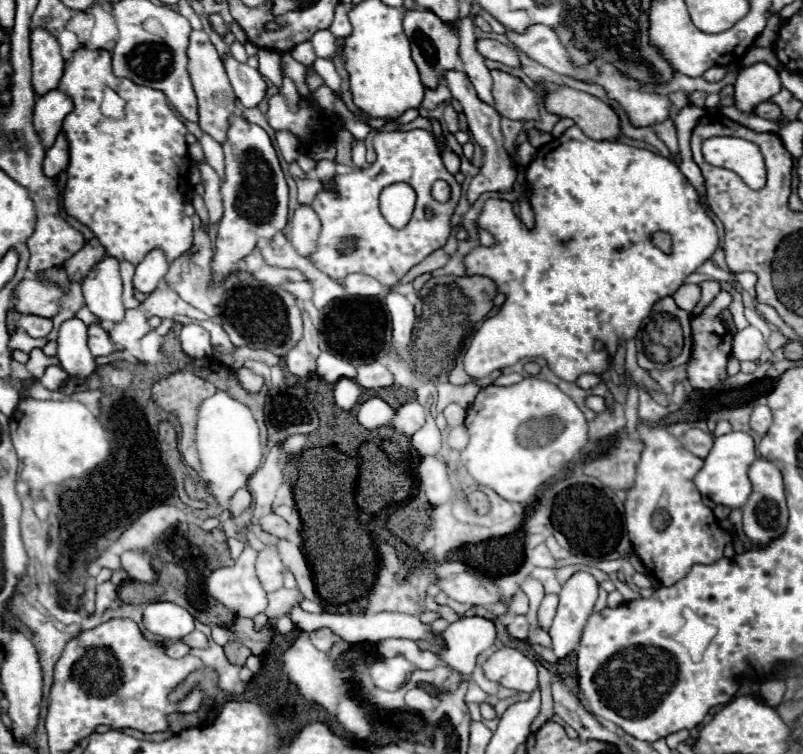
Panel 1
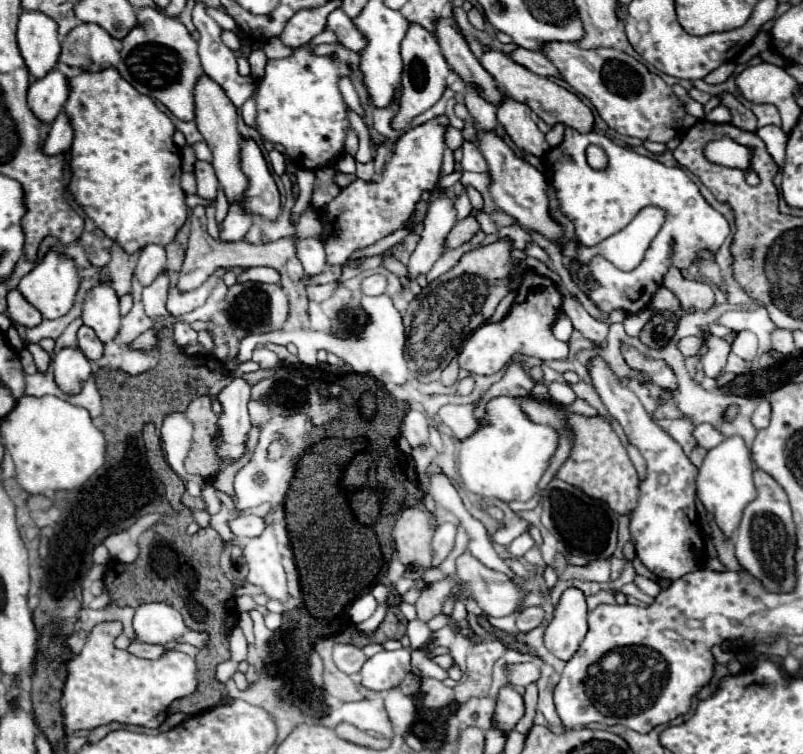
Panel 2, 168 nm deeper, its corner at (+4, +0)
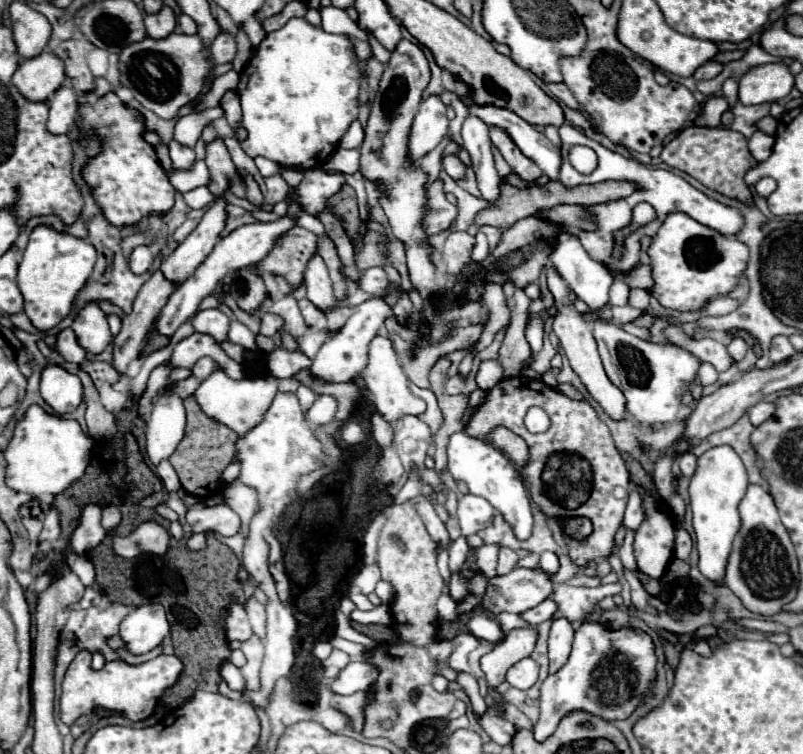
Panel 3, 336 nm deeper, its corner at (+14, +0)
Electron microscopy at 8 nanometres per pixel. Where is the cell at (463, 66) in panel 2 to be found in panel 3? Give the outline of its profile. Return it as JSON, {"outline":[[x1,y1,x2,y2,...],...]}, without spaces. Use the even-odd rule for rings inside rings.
{"outline":[[452,81,450,83,450,89,460,97,460,99,464,99,464,103,468,105,468,111,472,113,472,115,476,115,476,117,480,117,486,125,492,125,492,127,498,127,498,129,502,129,502,131,506,131,508,133,508,137,516,143,516,147,528,157,528,159,532,159,546,175,548,175,548,179,550,181,558,181,558,169,560,169,560,149,558,147,554,147,548,139,546,139,546,135,544,133,540,133,536,127,532,127,532,125,528,125,524,119,520,119,518,115,514,115,512,111,508,111,508,109,500,109,500,107,494,107,494,105,486,105,486,107,476,107,474,103,470,103,468,99,466,99,466,93,468,93,468,85,464,85,462,81]]}

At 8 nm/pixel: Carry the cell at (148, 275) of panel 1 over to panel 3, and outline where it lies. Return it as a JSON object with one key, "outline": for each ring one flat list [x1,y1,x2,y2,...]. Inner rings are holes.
{"outline":[[146,245,136,247,136,249,132,251,132,255,130,255,130,271,136,273,136,275,146,273,146,271,150,269,152,261,154,261,154,255,152,255,150,247,146,247]]}

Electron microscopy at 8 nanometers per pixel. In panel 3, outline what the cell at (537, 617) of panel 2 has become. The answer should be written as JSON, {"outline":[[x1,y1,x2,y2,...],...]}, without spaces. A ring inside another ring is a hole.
{"outline":[[546,599,546,601,542,601,540,605,524,611,522,617,534,627,534,625,540,625,542,621,546,621,546,619,552,619,552,615,556,613,556,607,558,607,558,605,556,605,552,599]]}

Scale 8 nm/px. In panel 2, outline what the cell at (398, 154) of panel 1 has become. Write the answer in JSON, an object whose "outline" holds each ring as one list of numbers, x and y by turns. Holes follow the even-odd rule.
{"outline":[[436,117,424,125,412,127,406,131,400,139,394,143,392,157,384,165,384,181,362,181,356,179,350,185,346,185,340,195,330,201,320,211,320,221,324,223,322,231,322,243,326,249,328,265,340,265,340,267,358,267,366,259,350,259,356,251,374,245,376,241,384,239,396,229,402,229,416,203,420,201,420,195,424,191,432,191,438,183,440,165,442,165,442,153,446,149,444,145,444,127,448,125,446,117]]}

